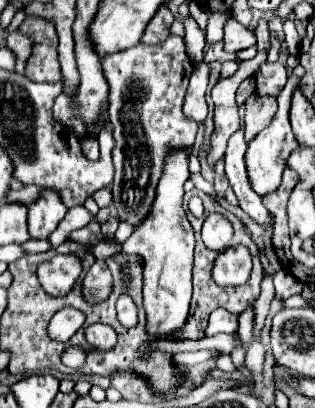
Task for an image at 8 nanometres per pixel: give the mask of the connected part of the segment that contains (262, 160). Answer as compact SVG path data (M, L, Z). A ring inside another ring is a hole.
M289 76L283 92L279 94L277 102L279 102L279 110L271 122L271 126L267 126L265 130L261 130L257 134L257 138L253 138L249 142L249 148L247 148L247 154L245 154L245 162L247 162L247 174L249 174L249 182L251 182L251 188L259 194L259 196L265 196L269 192L273 192L275 188L279 188L279 180L283 176L283 170L287 168L285 162L287 162L287 156L291 150L297 148L297 140L293 136L293 132L289 132L289 102L291 102L291 92L297 88L299 84L299 78L297 76Z

